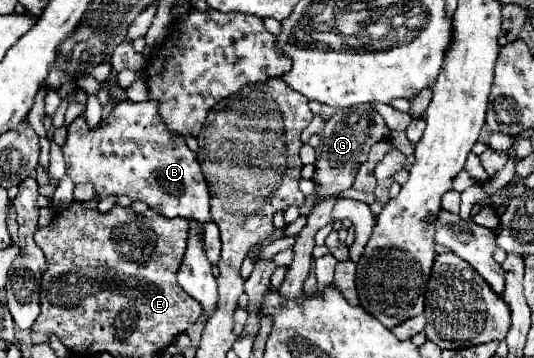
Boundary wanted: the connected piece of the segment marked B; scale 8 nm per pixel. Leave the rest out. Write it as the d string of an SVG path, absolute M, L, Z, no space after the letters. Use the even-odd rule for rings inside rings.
M121 100L113 112L107 116L105 122L99 122L97 128L89 128L85 114L75 118L69 126L67 142L61 146L65 166L67 166L67 176L75 184L87 184L91 182L95 188L95 198L103 196L127 196L131 200L141 200L149 208L157 210L159 214L167 218L187 218L187 220L199 220L207 222L209 220L209 190L207 182L203 178L203 172L199 168L197 156L189 146L185 144L185 138L181 136L171 136L167 124L163 124L159 116L159 104L155 100L145 100L145 102L133 102L133 100Z

